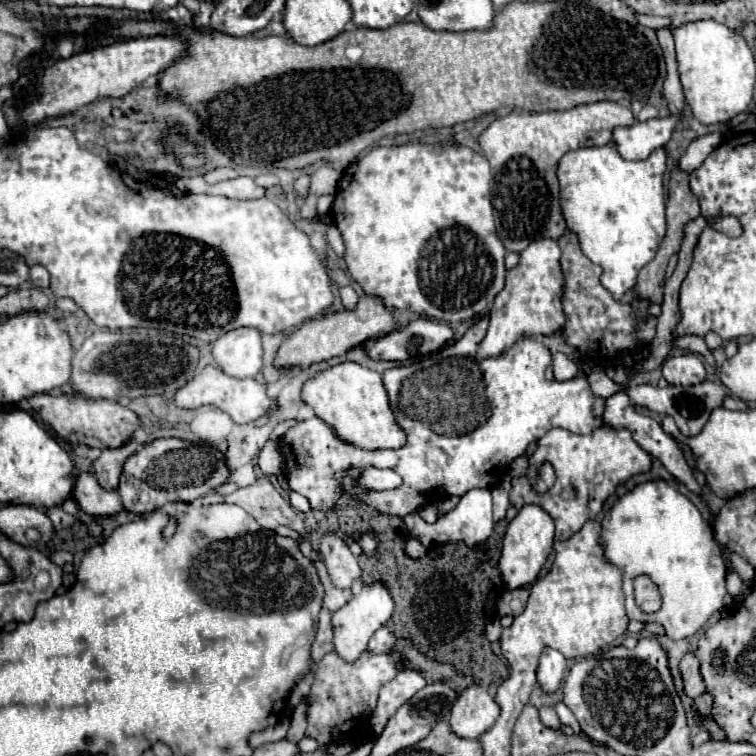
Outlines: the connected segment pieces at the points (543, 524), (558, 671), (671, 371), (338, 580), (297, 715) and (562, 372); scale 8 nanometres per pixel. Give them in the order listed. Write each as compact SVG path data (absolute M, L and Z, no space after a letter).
M524 504L518 514L514 516L514 520L508 524L506 536L504 536L504 546L502 546L502 556L500 556L500 570L502 570L502 580L506 582L506 588L514 590L514 588L522 588L532 584L550 550L552 550L552 540L554 540L554 520L552 516L536 504Z
M546 648L540 656L540 662L538 662L538 686L542 692L556 692L560 688L560 684L564 682L564 674L566 674L566 658L552 650L552 648Z
M696 354L670 356L662 366L662 374L672 386L692 386L706 380L706 368Z
M324 532L320 540L320 556L332 582L338 588L350 588L356 578L360 578L360 566L356 556L350 552L348 544L336 532Z
M302 700L294 714L292 714L292 724L290 724L290 730L286 734L286 740L290 742L298 742L304 738L304 732L306 732L306 700Z
M560 352L552 356L552 366L554 366L556 380L572 380L584 372L578 362L570 360L566 354L560 354Z

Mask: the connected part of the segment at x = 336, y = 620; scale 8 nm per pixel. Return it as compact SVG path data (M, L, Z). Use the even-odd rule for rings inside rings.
M372 582L372 584L362 584L360 594L352 596L352 600L348 604L344 604L338 612L334 612L332 616L332 624L334 624L334 646L336 652L352 662L356 660L368 646L368 640L372 638L372 634L386 624L392 618L394 612L394 600L388 592L388 588L382 582Z

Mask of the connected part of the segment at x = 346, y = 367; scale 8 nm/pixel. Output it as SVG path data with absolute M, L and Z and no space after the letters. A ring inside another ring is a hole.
M342 362L316 372L310 380L304 382L302 400L316 412L316 416L320 416L330 428L334 428L334 432L342 440L358 448L378 450L404 446L404 432L396 424L390 410L382 376L366 366L360 366L356 362Z

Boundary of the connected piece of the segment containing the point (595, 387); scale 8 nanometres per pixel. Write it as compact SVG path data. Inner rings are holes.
M602 372L590 374L590 376L588 376L588 382L590 382L592 392L594 392L596 396L602 396L602 398L608 398L612 392L620 390L620 386L618 386L614 380L610 380L606 374L602 374Z

